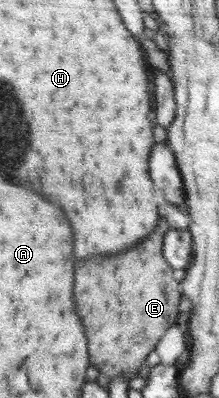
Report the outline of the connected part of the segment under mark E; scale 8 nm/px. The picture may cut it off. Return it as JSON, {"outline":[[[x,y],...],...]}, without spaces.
{"outline":[[[160,217],[157,228],[149,238],[133,248],[113,258],[91,258],[75,264],[73,300],[75,300],[77,314],[81,316],[81,322],[85,326],[87,350],[91,354],[89,362],[99,370],[100,374],[104,374],[110,380],[122,374],[137,376],[147,355],[155,349],[167,330],[177,324],[180,314],[178,306],[182,297],[180,280],[184,278],[184,272],[169,266],[162,255],[162,240],[170,228],[167,221]]]}

